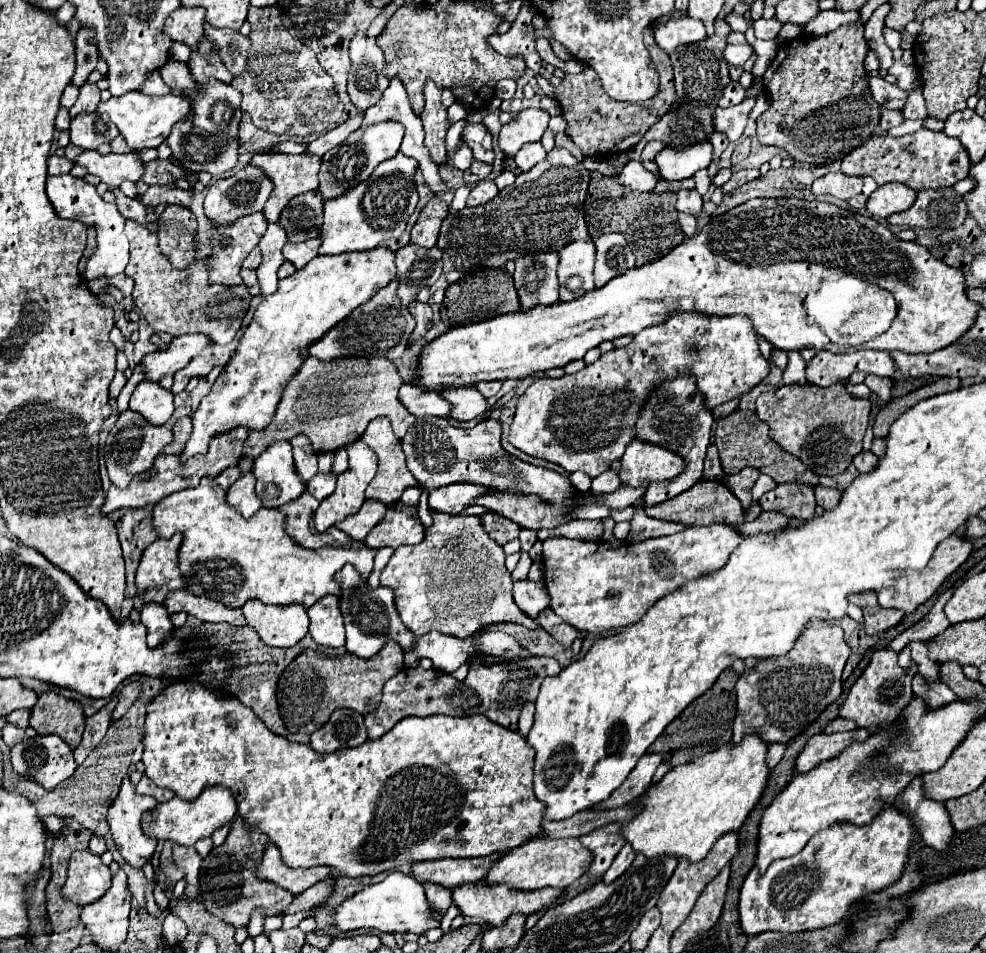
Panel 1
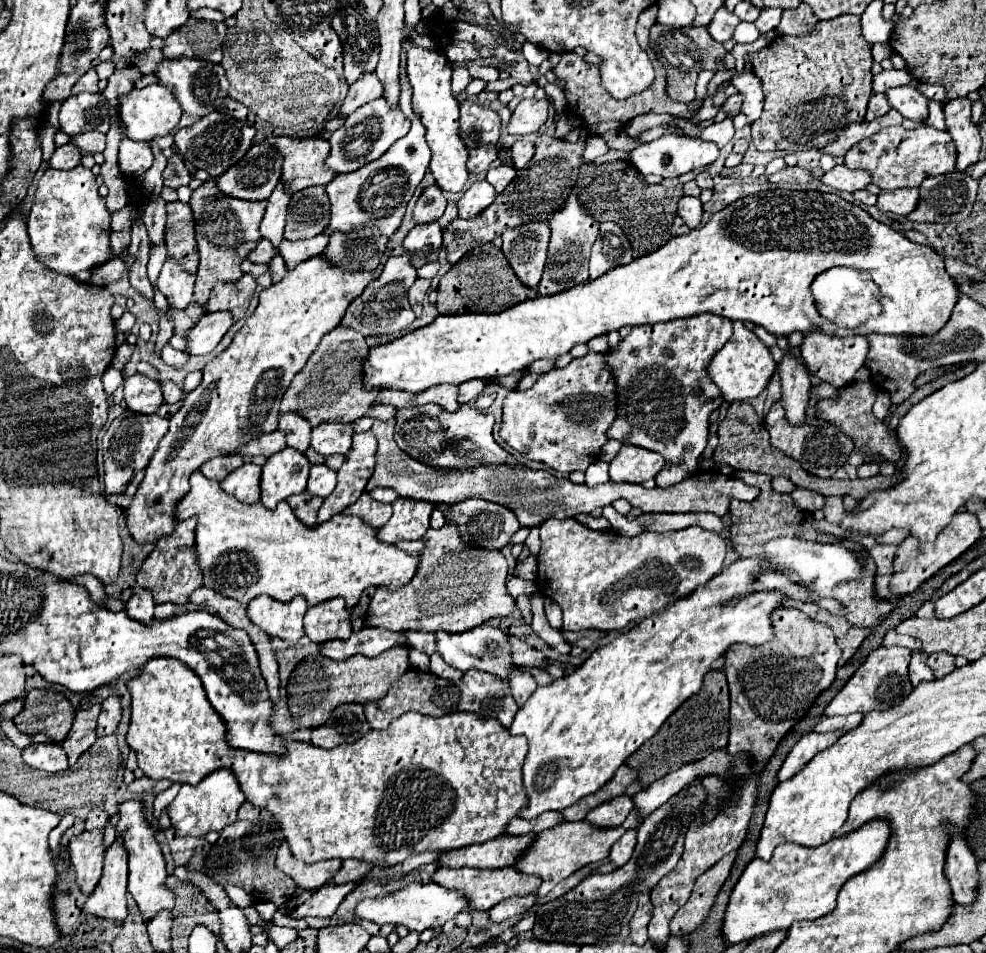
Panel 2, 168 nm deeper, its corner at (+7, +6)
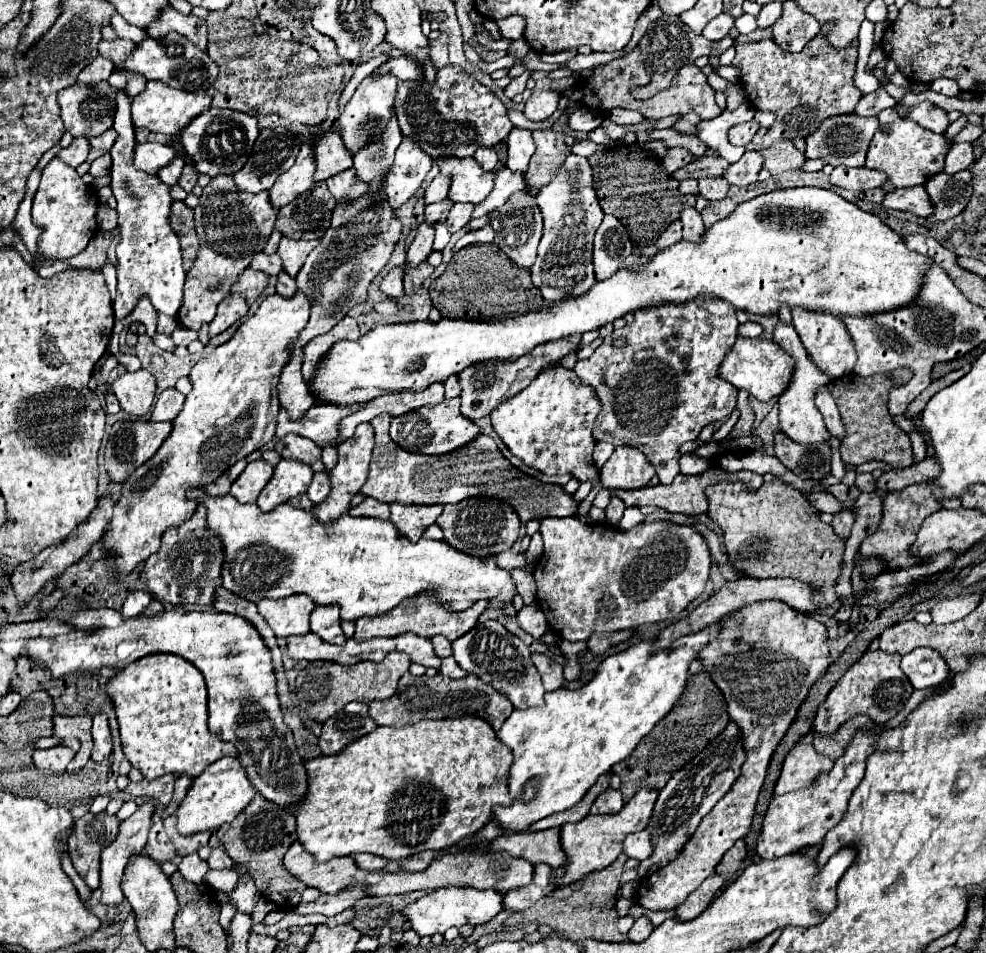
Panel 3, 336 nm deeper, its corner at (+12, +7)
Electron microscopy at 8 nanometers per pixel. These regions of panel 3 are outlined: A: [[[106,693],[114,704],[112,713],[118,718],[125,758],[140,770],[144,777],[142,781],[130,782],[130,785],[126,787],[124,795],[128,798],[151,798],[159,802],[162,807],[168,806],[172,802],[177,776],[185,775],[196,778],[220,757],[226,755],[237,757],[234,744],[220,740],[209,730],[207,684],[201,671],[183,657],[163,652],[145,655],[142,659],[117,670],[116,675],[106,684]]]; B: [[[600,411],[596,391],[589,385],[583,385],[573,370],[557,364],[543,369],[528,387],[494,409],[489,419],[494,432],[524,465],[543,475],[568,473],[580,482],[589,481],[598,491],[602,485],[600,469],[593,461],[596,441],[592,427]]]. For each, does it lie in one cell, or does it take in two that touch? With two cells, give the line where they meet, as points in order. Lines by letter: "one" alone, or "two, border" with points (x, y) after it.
A: two, border (176, 776), (167, 773), (153, 779), (144, 778)
B: one

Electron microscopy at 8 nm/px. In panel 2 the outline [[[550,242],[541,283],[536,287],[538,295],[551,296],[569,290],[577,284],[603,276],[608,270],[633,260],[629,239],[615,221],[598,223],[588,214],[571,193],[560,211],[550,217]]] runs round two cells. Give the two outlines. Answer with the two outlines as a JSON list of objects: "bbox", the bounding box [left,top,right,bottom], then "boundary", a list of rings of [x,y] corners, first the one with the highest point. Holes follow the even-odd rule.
[{"bbox":[536,193,600,296],"boundary":[[[571,193],[566,204],[560,211],[550,217],[550,242],[545,268],[541,283],[536,287],[538,295],[551,296],[563,290],[569,290],[577,284],[584,284],[590,280],[588,262],[592,244],[595,243],[599,233],[600,223],[588,214],[584,207],[577,201],[576,195]]]},{"bbox":[588,221,633,279],"boundary":[[[615,221],[600,223],[599,233],[592,244],[588,262],[590,279],[603,276],[608,270],[633,260],[629,239]]]}]

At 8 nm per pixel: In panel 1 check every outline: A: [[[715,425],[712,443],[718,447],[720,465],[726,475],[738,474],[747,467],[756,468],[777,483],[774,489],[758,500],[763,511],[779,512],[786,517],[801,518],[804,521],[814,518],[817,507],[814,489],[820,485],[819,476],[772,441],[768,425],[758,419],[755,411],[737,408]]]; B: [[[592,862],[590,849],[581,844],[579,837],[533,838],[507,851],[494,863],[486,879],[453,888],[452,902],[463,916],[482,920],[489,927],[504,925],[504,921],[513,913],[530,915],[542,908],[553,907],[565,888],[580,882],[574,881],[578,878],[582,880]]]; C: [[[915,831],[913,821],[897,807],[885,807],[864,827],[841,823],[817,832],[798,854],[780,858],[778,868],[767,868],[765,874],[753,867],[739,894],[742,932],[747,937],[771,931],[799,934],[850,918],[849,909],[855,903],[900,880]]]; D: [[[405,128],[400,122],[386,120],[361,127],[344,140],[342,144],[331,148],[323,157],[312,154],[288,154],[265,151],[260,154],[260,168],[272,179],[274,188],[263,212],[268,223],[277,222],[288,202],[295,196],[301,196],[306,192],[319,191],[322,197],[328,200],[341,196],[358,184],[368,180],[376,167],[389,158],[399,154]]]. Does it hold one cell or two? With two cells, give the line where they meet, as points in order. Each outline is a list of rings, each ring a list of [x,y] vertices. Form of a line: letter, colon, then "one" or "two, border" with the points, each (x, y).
A: two, border (777, 484), (782, 482), (806, 483), (813, 489)
B: two, border (483, 880), (490, 884), (506, 883), (525, 890), (547, 886), (563, 890)
C: one
D: two, border (323, 157), (317, 175), (318, 190)

